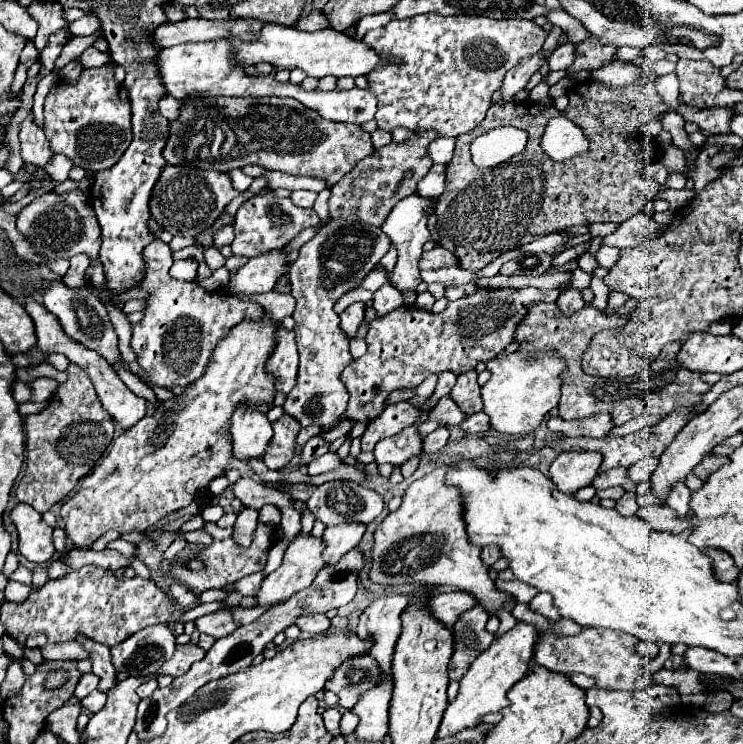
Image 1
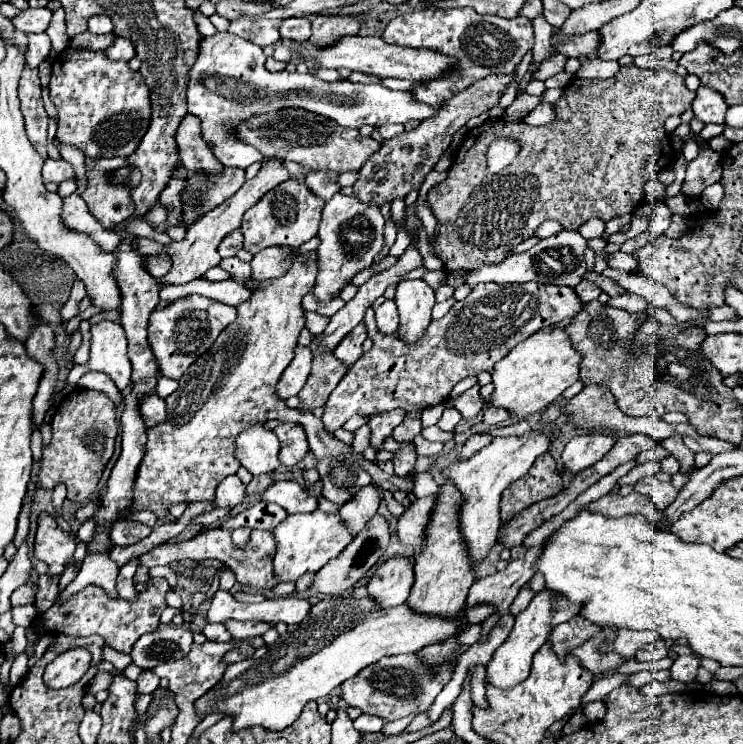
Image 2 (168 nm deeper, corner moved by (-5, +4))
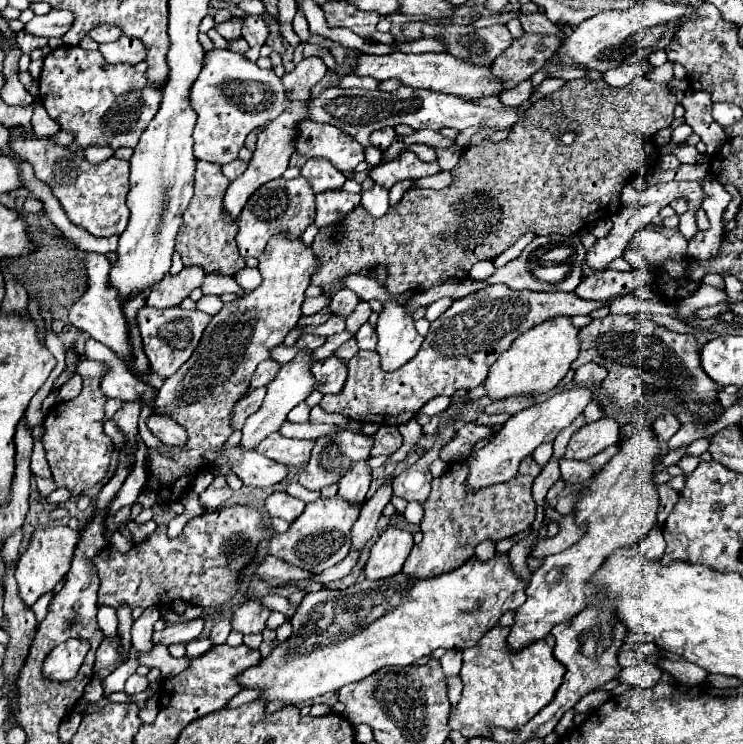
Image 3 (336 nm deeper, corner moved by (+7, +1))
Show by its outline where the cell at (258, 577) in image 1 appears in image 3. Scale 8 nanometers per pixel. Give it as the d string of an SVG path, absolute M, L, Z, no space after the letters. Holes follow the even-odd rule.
M266 556L256 568L256 576L260 576L260 580L268 586L280 586L288 580L306 580L312 576L312 572L298 566L290 566L274 556Z

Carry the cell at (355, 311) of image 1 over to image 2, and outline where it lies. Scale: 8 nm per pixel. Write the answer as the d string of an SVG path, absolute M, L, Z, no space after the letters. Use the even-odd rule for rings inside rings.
M360 323L352 333L348 333L348 337L344 337L344 341L334 349L336 359L340 359L342 363L346 363L348 367L352 367L360 357L362 357L362 343L366 339L366 329L364 323Z

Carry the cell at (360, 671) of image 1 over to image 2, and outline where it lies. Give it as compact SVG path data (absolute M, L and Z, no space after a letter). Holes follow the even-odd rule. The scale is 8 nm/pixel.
M396 655L396 657L384 657L384 661L378 661L376 665L370 665L360 673L360 677L352 677L352 681L346 681L342 685L342 699L362 709L364 713L378 715L386 721L394 721L408 715L428 713L428 707L434 703L436 695L444 689L444 685L450 681L454 673L454 663L444 661L436 669L424 665L418 655Z

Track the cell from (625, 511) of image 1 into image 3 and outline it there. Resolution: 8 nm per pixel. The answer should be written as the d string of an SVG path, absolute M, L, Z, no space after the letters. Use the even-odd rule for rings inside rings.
M661 484L657 487L659 487L658 494L660 504L658 520L660 520L660 522L664 522L664 520L668 518L668 514L670 514L670 510L672 510L672 506L674 506L676 498L678 498L678 492L676 492L676 490L672 490L672 488L670 488L670 486L666 486L666 484Z

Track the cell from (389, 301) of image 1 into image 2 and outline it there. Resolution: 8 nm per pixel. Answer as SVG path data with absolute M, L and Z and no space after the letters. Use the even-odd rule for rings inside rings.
M384 301L376 309L376 325L382 335L392 335L396 331L396 303L394 301Z

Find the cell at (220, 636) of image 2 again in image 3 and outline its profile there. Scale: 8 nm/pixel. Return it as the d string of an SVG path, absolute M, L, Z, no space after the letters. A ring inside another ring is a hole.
M220 620L214 628L212 628L212 632L210 632L210 640L212 640L212 644L224 644L226 642L226 638L228 638L228 634L230 634L230 620Z

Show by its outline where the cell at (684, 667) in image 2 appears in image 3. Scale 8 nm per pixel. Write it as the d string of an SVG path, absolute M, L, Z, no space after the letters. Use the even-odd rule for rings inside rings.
M642 662L642 664L632 666L632 668L622 668L618 678L624 684L632 684L632 686L638 686L638 688L652 688L654 684L660 682L662 674L664 672L656 664Z

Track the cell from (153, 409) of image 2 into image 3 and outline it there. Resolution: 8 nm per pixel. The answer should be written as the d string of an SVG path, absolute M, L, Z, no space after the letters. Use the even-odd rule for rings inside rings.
M148 416L146 418L146 426L152 430L152 434L164 442L164 444L170 444L170 446L182 446L184 440L188 438L186 436L186 430L182 426L178 426L174 420L166 418L166 416Z

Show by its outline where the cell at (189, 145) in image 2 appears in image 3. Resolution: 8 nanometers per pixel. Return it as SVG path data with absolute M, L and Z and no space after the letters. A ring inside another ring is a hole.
M196 162L194 172L194 196L182 216L182 226L176 236L176 250L182 254L182 262L198 264L204 272L220 272L220 274L236 274L244 268L244 258L236 248L236 230L238 224L224 216L222 198L228 188L228 180L224 178L220 166L208 162Z

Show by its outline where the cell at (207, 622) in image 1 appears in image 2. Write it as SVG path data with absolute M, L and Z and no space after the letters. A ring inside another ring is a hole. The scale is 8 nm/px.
M226 621L224 623L228 627L228 631L232 633L234 639L246 639L246 637L254 637L254 635L264 635L270 627L270 623L264 621Z

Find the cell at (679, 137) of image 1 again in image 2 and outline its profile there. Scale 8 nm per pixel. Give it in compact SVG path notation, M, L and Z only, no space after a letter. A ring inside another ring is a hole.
M712 149L700 151L694 161L688 163L686 169L686 179L682 185L682 195L686 197L700 197L702 191L720 181L720 155Z

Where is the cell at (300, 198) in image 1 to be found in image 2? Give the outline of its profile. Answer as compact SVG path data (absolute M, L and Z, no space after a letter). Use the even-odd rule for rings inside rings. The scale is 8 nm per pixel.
M310 171L306 175L306 185L312 189L312 193L328 201L334 193L340 191L338 175L340 173L334 173L334 171Z

